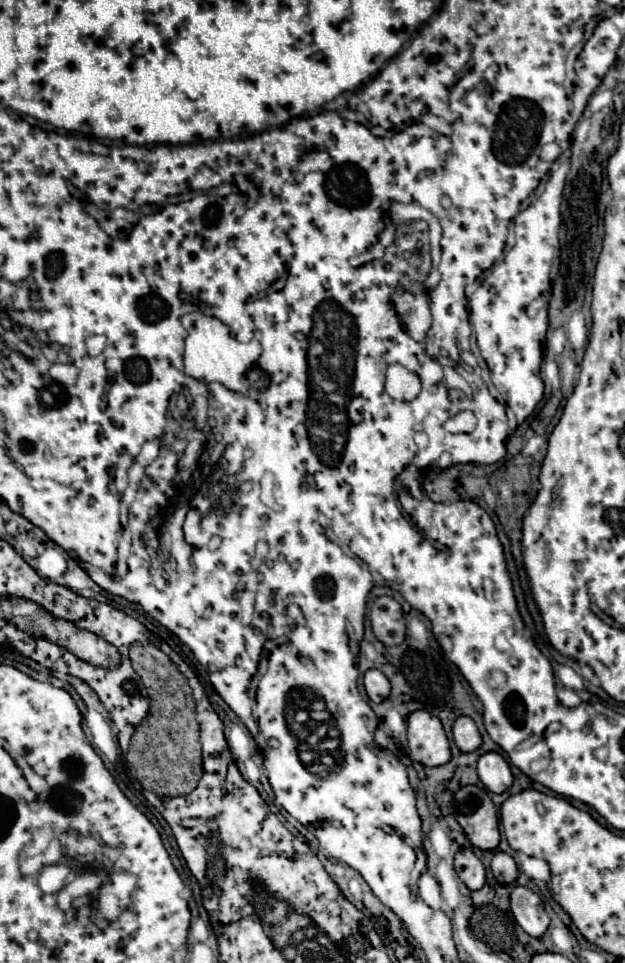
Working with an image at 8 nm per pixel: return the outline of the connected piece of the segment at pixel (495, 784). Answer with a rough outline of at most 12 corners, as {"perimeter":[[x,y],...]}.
{"perimeter":[[498,752],[478,760],[480,782],[490,792],[512,786],[508,762]]}

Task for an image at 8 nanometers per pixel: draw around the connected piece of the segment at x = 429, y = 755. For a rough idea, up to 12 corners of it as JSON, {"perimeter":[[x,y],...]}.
{"perimeter":[[426,710],[408,716],[410,758],[450,760],[442,722]]}

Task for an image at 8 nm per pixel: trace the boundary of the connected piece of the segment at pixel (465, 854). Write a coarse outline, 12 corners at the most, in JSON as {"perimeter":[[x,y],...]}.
{"perimeter":[[470,848],[458,850],[454,870],[470,890],[484,886],[484,866]]}

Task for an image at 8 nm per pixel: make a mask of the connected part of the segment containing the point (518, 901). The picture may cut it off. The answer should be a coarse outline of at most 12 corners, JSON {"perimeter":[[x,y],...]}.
{"perimeter":[[526,886],[510,894],[522,930],[540,938],[548,928],[542,900]]}

